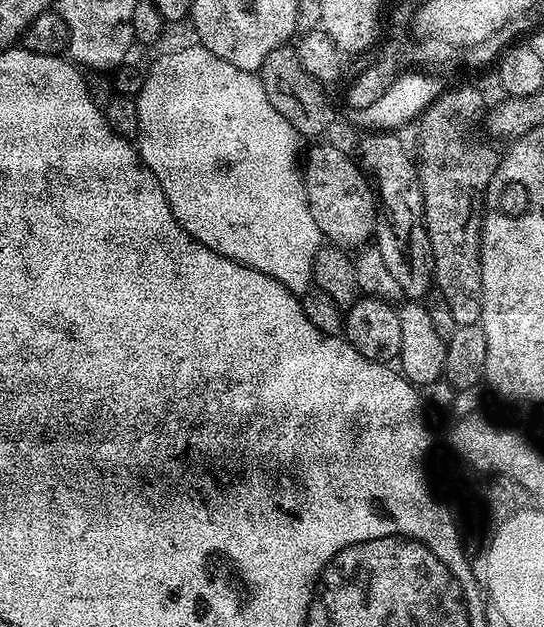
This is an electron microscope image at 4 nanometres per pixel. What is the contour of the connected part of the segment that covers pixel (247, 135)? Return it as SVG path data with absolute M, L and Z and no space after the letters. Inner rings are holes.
M196 44L189 48L184 48L181 52L171 52L170 55L160 55L148 67L145 75L145 83L143 88L137 95L135 95L135 101L137 103L137 111L139 112L139 128L137 129L137 136L135 139L135 145L141 155L142 162L145 163L145 167L155 176L155 180L159 180L159 184L163 188L163 196L167 196L167 204L171 208L171 212L175 216L175 220L193 239L199 244L203 244L208 250L214 250L219 256L227 256L233 262L237 262L241 266L250 266L253 270L257 270L262 276L266 278L274 278L277 285L281 286L284 290L288 290L290 294L294 296L300 296L305 293L314 285L313 280L313 257L317 255L317 251L321 249L323 245L323 239L321 236L321 230L315 224L315 216L311 216L311 208L307 204L307 196L305 195L305 183L303 181L303 170L299 165L299 154L297 158L297 141L299 141L299 135L295 128L291 128L291 124L287 124L287 120L283 120L283 116L279 116L279 112L275 112L275 108L271 104L271 100L267 100L267 92L263 88L260 77L252 70L244 70L243 68L235 68L235 64L227 64L227 60L219 60L219 56L215 56L207 49L206 46Z

